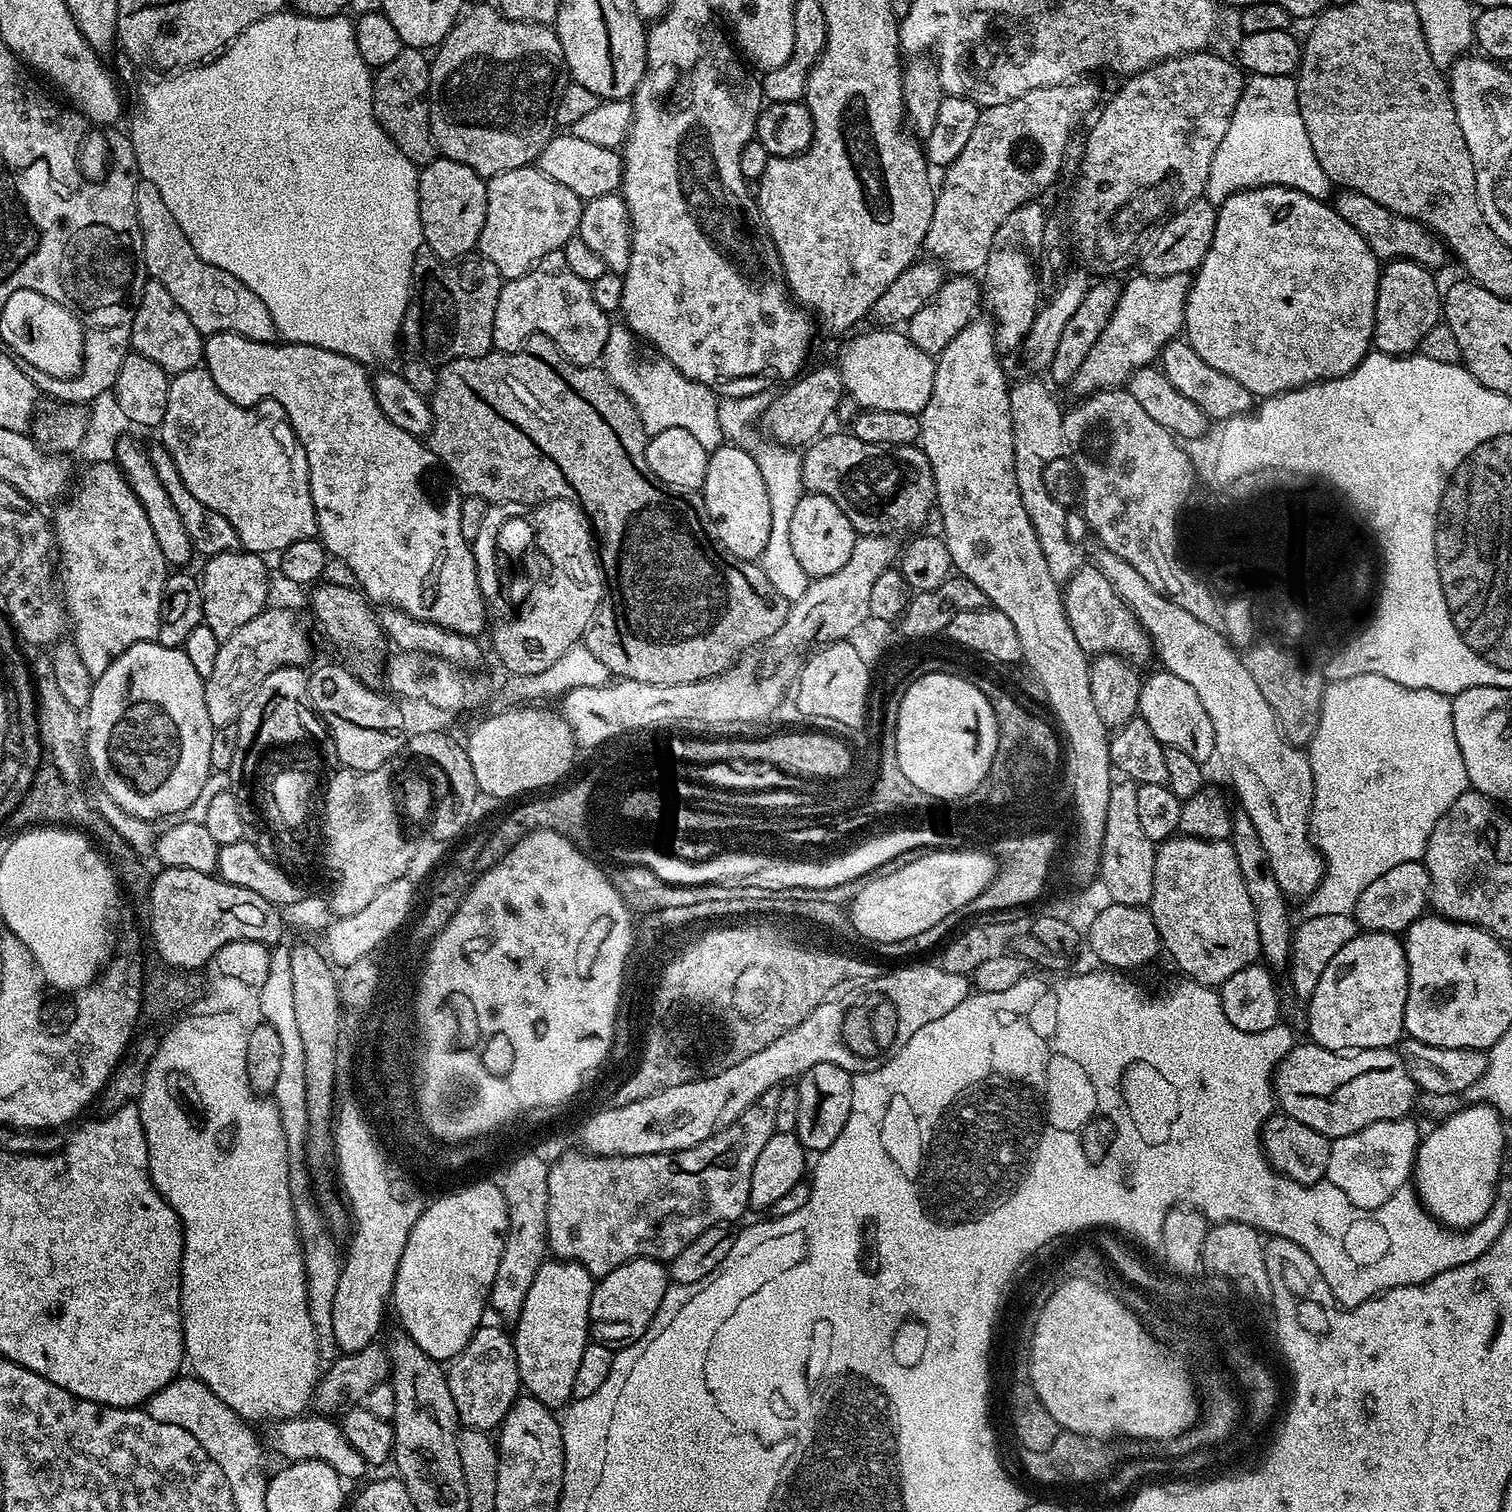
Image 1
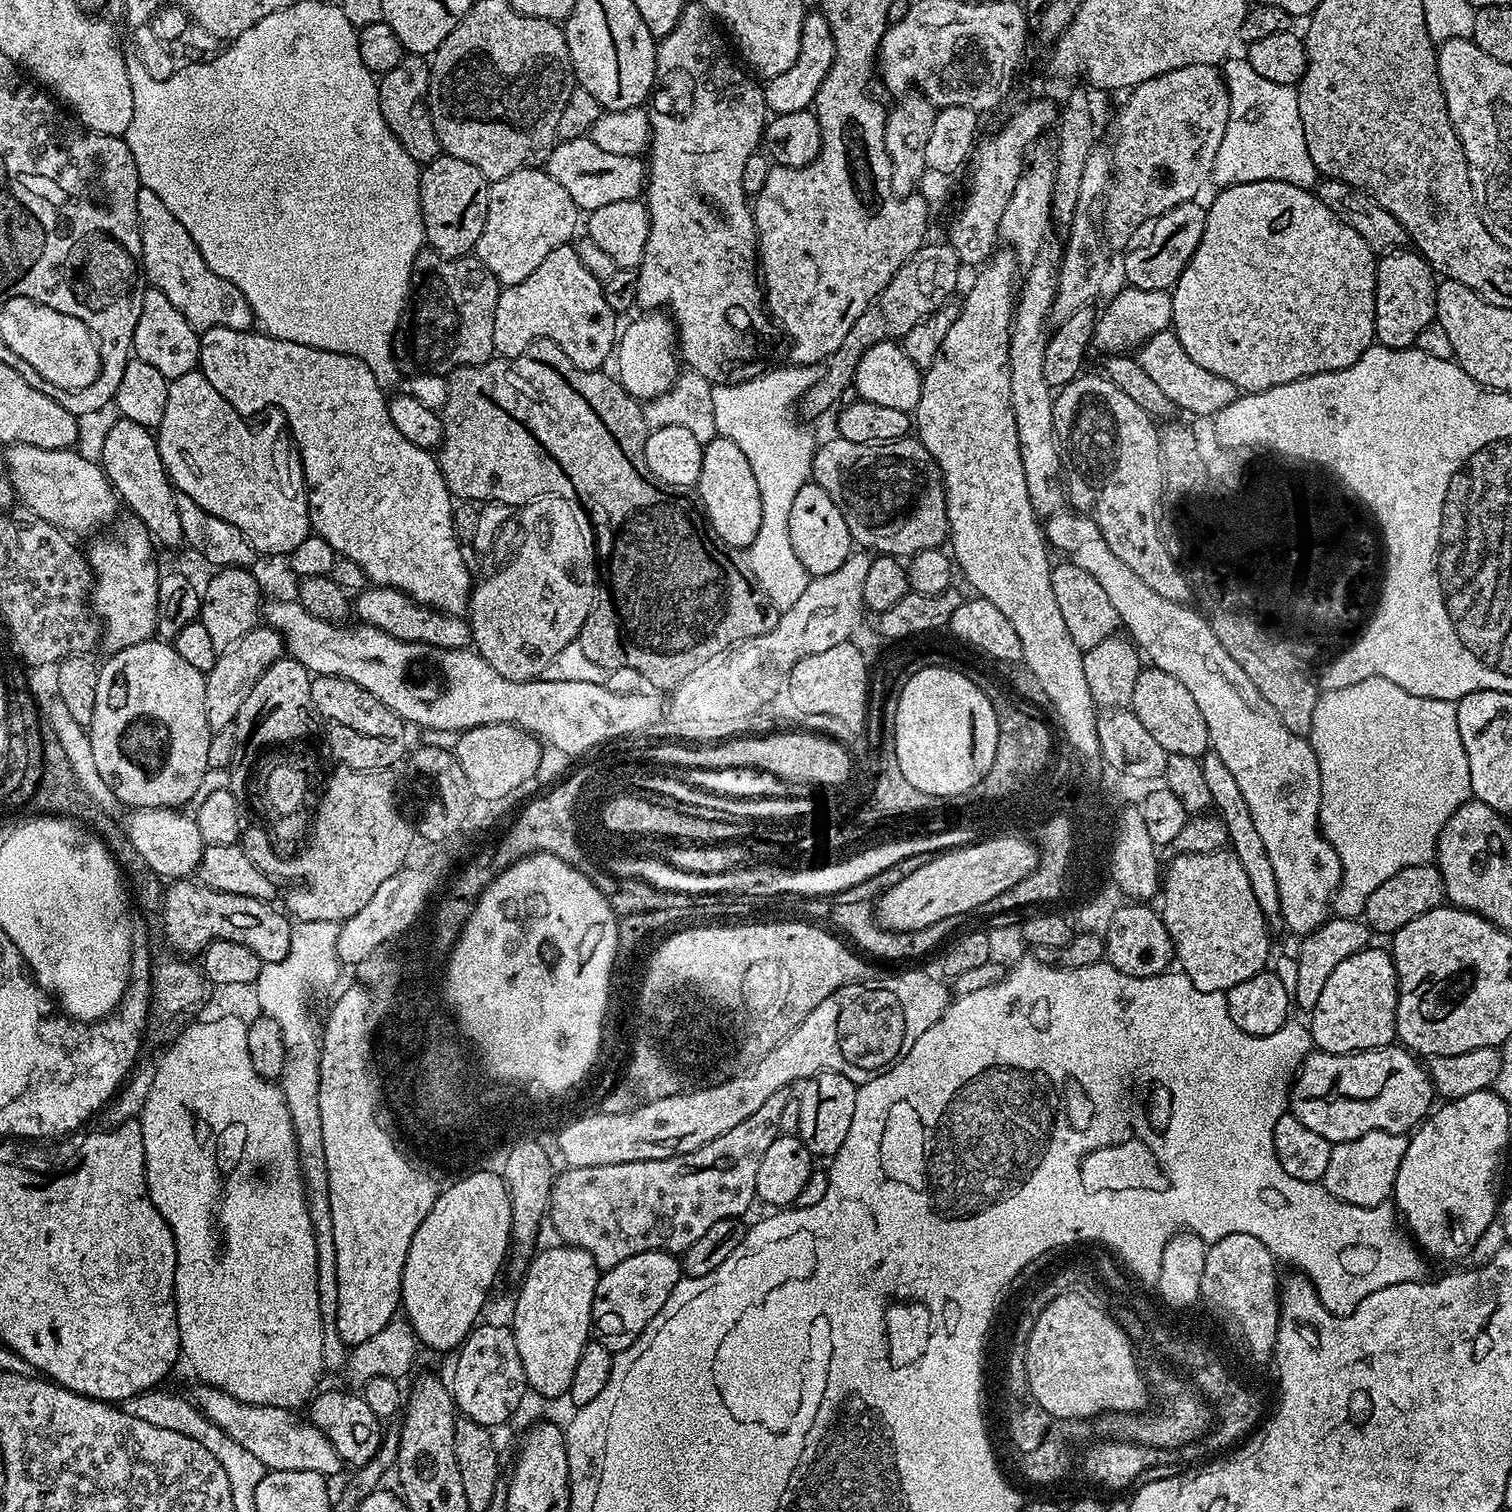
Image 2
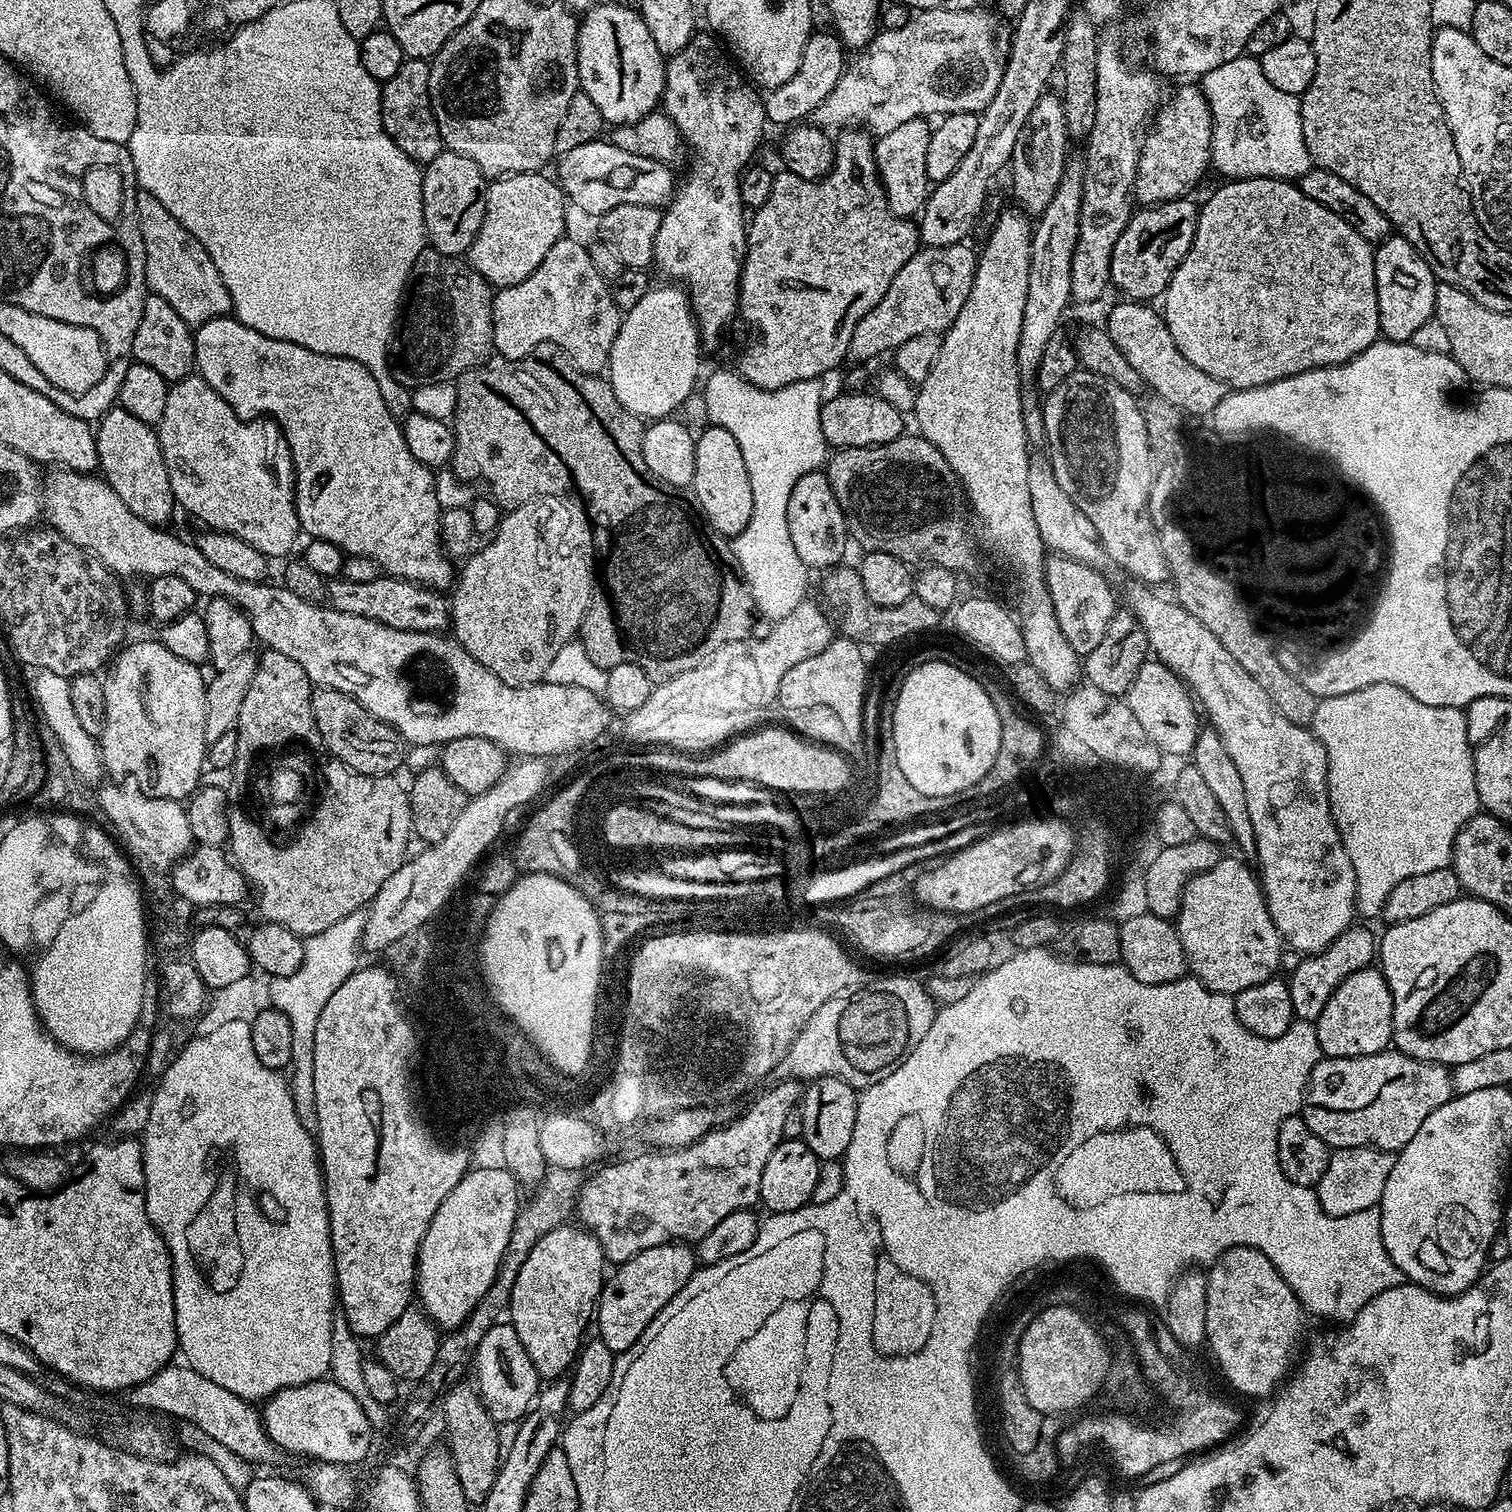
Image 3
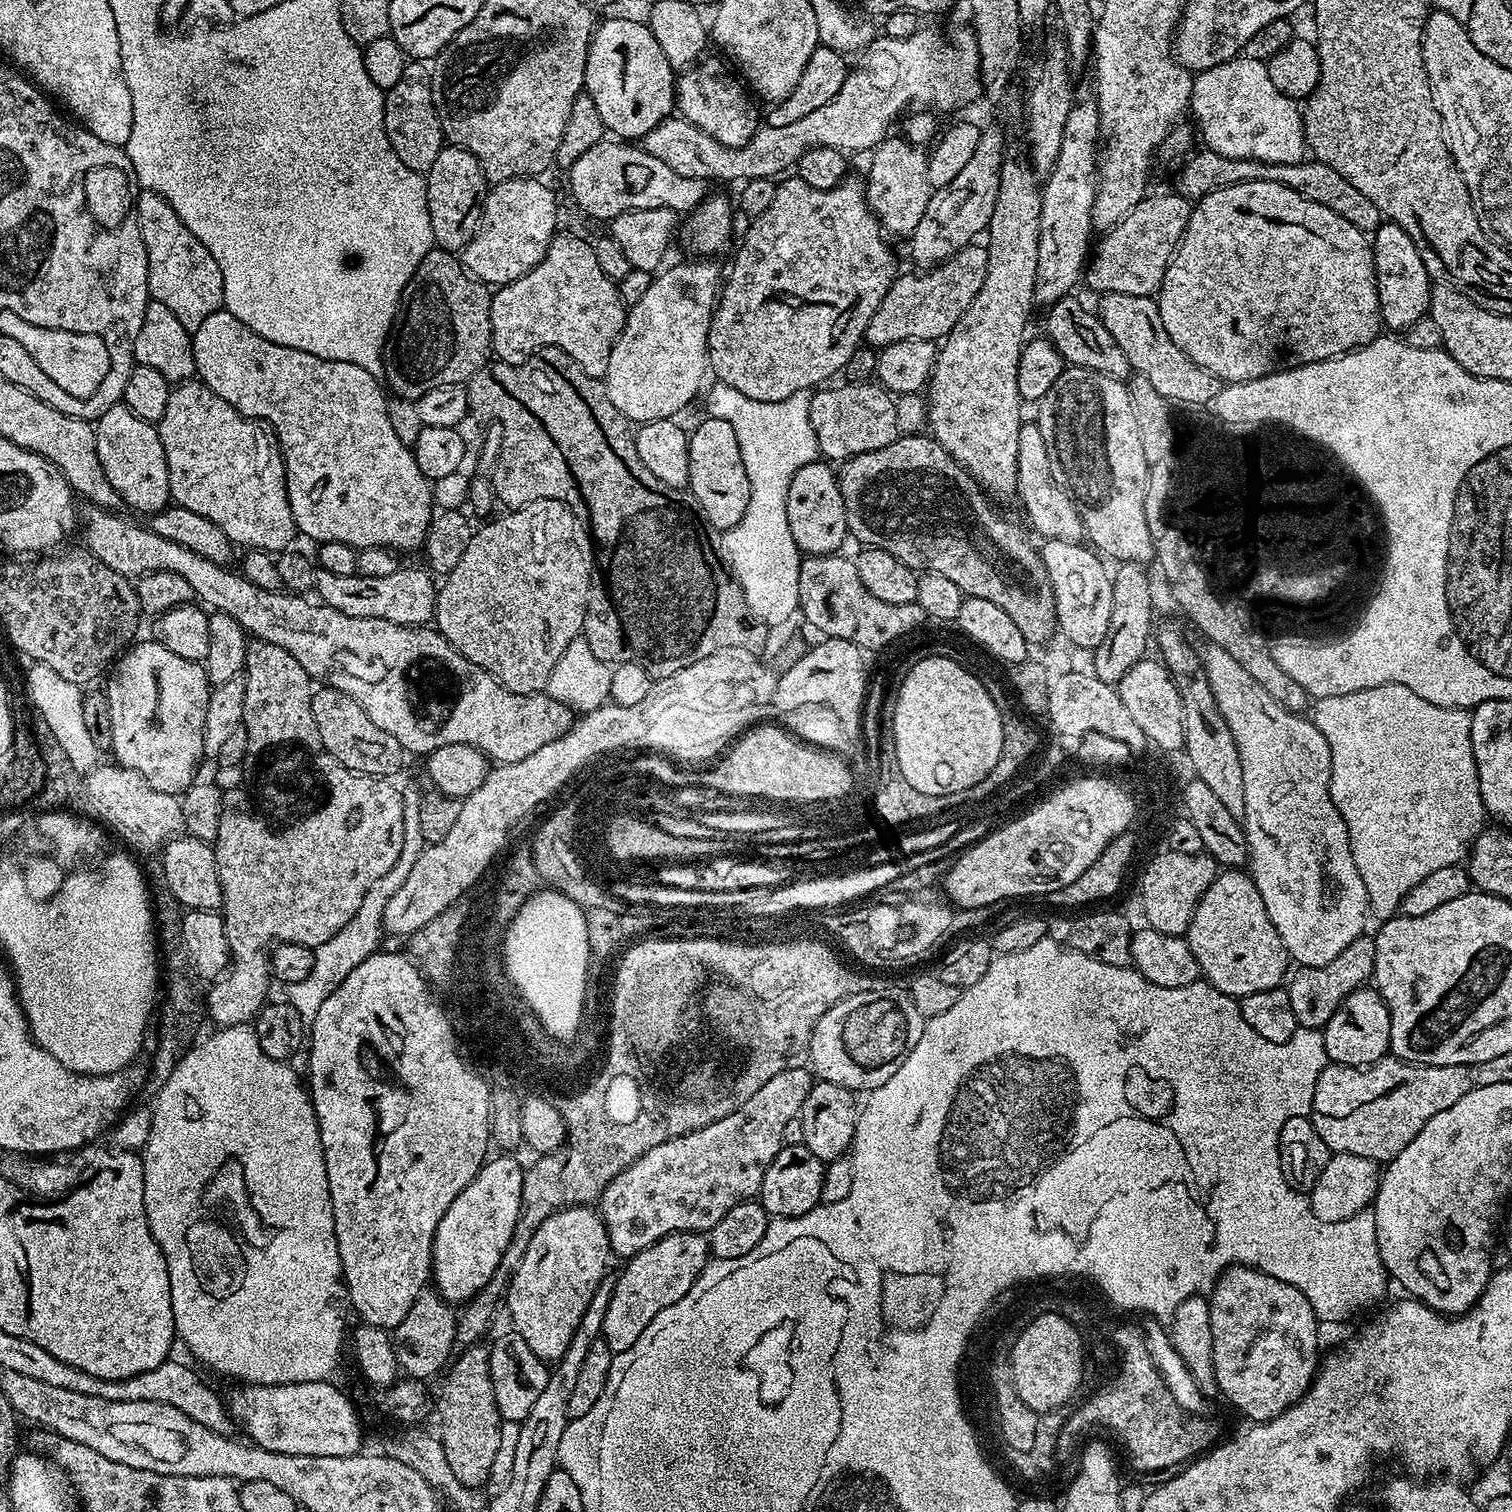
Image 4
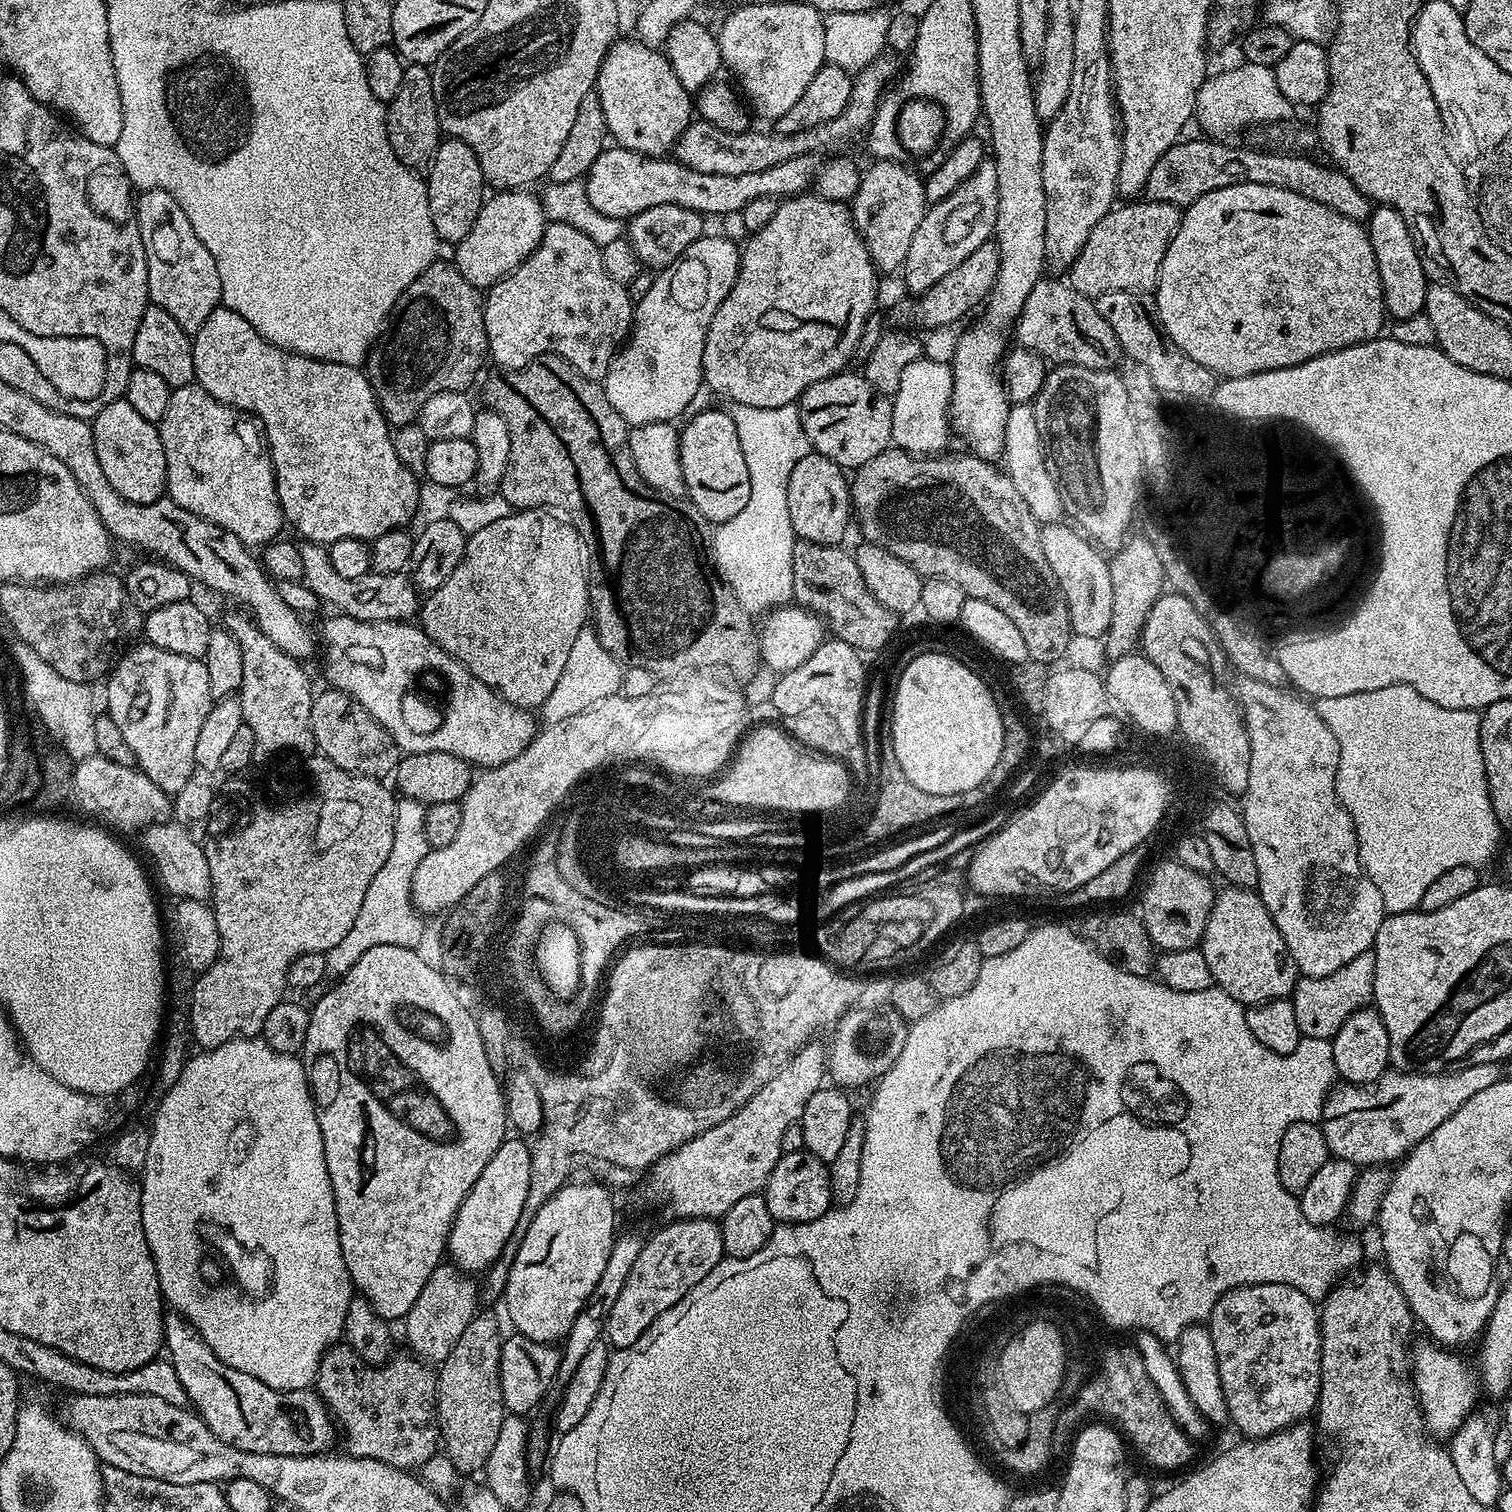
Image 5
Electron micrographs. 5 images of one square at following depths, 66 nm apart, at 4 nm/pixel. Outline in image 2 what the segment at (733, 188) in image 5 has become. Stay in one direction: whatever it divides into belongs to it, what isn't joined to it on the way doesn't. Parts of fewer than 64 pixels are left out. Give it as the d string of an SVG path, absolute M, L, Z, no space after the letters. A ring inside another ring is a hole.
M588 136L561 140L546 161L546 171L574 198L577 209L585 213L598 210L610 202L637 199L646 188L646 164L640 156L609 154L594 146Z

